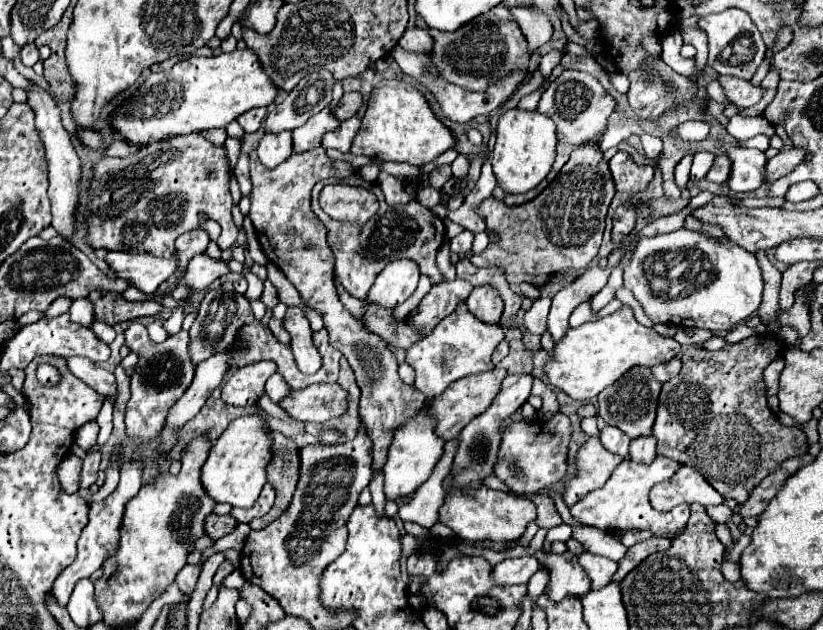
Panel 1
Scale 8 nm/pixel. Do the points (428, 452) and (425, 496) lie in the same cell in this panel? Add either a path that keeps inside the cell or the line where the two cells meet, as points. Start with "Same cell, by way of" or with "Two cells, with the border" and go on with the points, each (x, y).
Two cells, with the border (413, 495), (417, 488), (420, 488), (433, 473), (437, 462), (439, 462), (443, 455), (443, 446), (446, 443)

